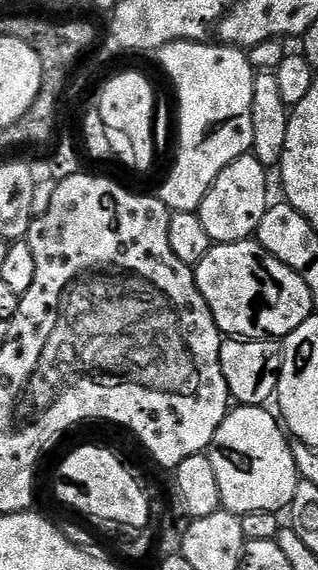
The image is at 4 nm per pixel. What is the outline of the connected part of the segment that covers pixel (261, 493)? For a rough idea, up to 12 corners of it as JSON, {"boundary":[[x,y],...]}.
{"boundary":[[229,409],[210,457],[232,514],[292,505],[296,461],[277,415]]}

